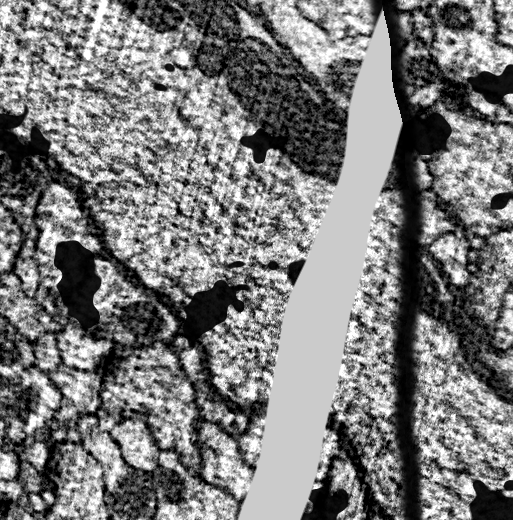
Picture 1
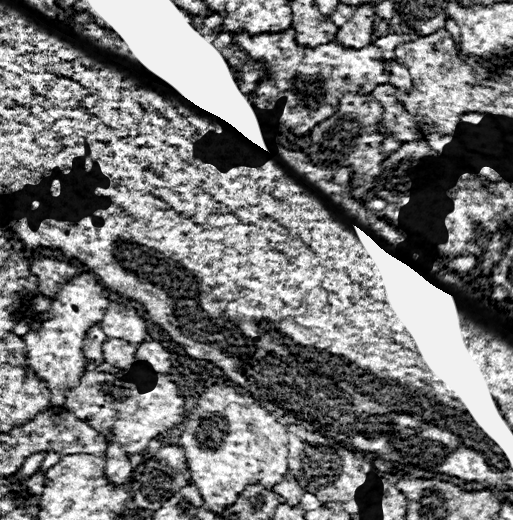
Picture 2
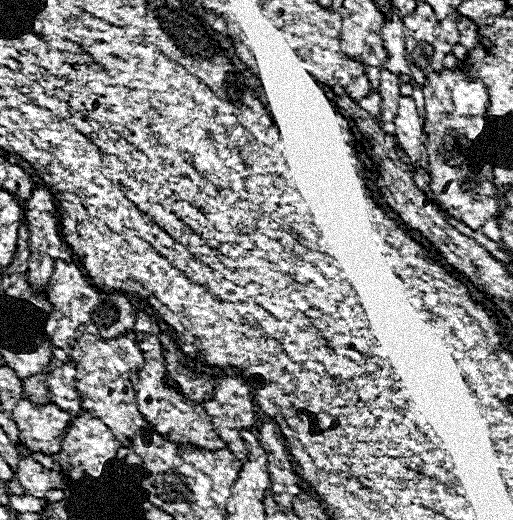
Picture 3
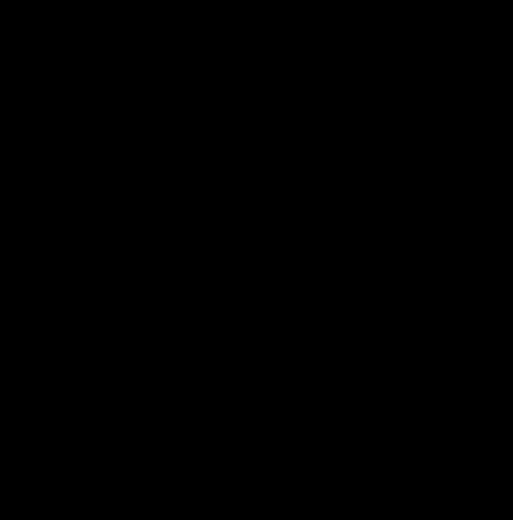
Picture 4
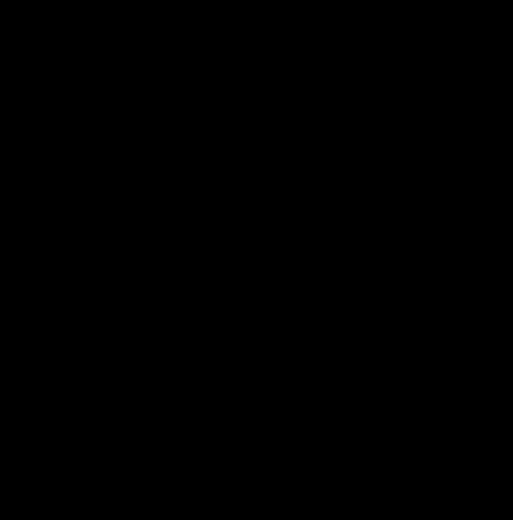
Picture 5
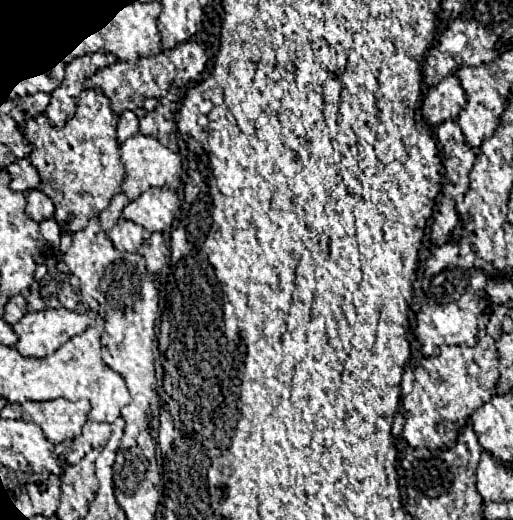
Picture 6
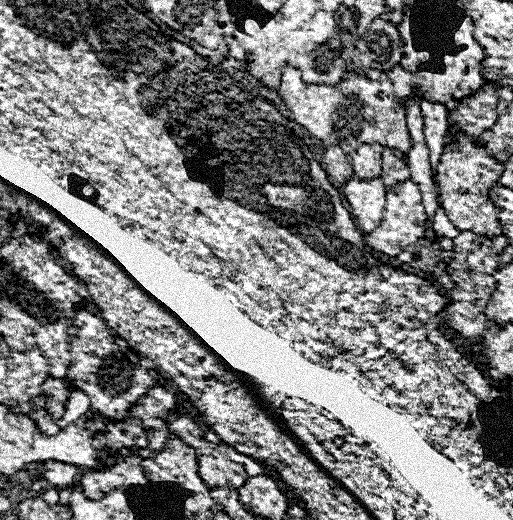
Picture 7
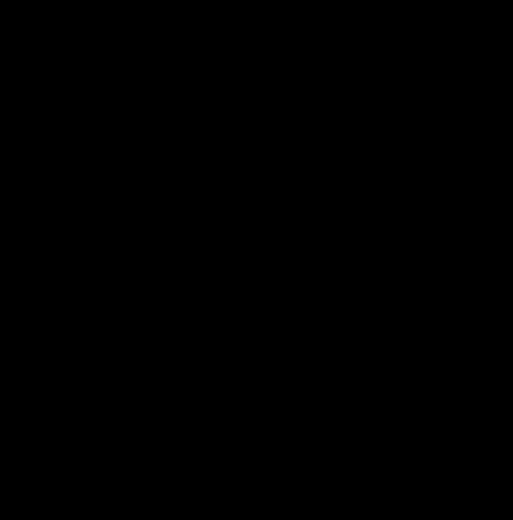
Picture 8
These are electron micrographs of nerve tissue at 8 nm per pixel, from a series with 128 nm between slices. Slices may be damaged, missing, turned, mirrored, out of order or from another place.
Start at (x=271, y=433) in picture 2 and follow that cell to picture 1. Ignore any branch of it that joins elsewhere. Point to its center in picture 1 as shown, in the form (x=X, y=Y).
(x=351, y=6)

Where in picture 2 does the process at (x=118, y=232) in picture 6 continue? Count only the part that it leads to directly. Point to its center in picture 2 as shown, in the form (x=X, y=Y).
(x=117, y=353)

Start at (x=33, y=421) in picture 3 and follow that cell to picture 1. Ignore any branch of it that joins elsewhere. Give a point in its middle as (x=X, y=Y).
(x=80, y=391)

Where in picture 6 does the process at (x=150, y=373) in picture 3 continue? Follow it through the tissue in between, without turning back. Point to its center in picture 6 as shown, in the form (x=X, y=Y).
(x=486, y=87)

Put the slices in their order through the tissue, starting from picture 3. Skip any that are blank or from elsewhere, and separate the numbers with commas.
3, 1, 6, 7, 2

